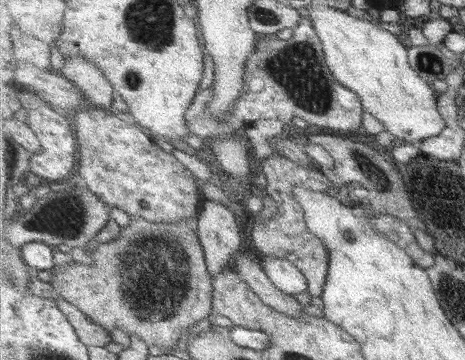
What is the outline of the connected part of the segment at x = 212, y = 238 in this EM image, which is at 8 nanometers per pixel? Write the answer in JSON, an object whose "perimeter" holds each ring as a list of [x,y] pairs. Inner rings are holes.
{"perimeter":[[[210,200],[205,203],[198,217],[199,241],[214,279],[222,270],[232,267],[234,257],[244,243],[238,216],[231,210],[231,205]]]}

